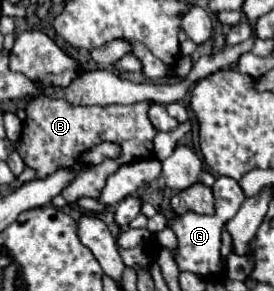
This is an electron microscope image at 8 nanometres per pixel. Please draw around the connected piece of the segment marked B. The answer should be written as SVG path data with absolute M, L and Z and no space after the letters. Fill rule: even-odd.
M41 93L32 97L25 108L25 121L19 137L19 155L23 157L25 165L35 171L37 179L45 179L53 175L57 169L71 169L75 173L73 181L61 191L67 203L75 203L79 197L99 197L105 181L109 175L113 175L121 165L133 163L139 159L153 159L153 137L157 129L151 125L147 111L147 101L133 103L133 105L73 105L67 99L49 97ZM111 141L121 147L119 157L115 159L103 159L97 165L85 165L81 161L81 155L95 145Z

